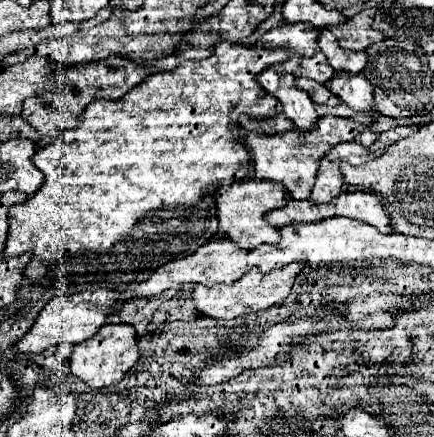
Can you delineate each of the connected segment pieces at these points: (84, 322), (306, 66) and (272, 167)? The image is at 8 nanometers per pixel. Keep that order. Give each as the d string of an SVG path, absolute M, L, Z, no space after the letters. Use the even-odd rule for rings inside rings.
M99 288L95 292L79 292L73 296L55 296L53 300L45 304L45 308L37 316L31 330L15 344L15 350L17 352L43 352L45 348L61 344L61 342L79 344L91 338L93 334L97 334L97 330L105 324L105 320L117 308L119 300L121 300L121 292L109 290L109 288Z
M317 52L313 54L313 58L291 58L291 60L285 60L283 64L275 66L275 70L279 74L293 74L293 76L305 76L305 78L311 78L311 80L317 80L317 82L327 82L335 70L329 66L325 54Z
M321 116L317 120L317 126L313 130L287 130L283 134L257 134L257 132L247 132L245 136L245 146L251 154L253 170L259 180L271 180L271 182L281 182L289 194L293 194L295 200L305 200L315 184L317 176L317 162L323 158L331 146L345 142L345 140L355 140L369 148L375 140L377 134L371 132L367 126L359 124L353 118L337 118L337 116Z

